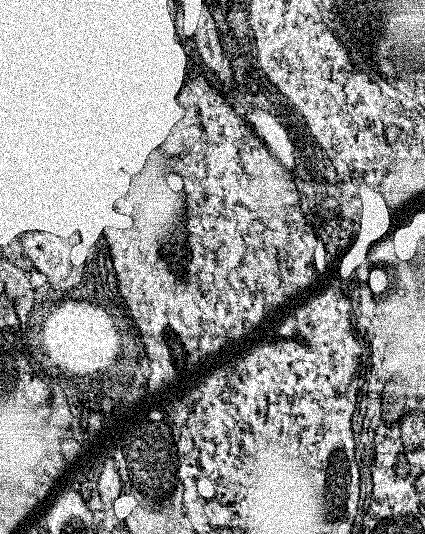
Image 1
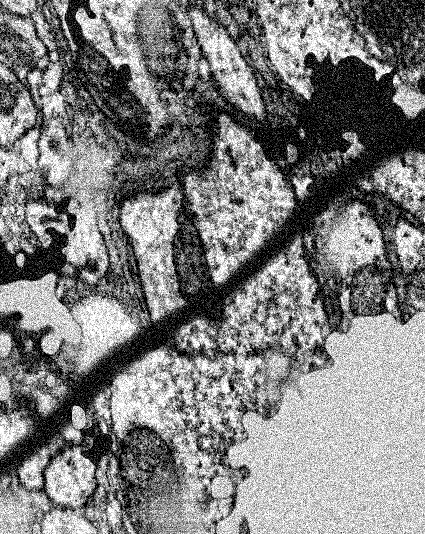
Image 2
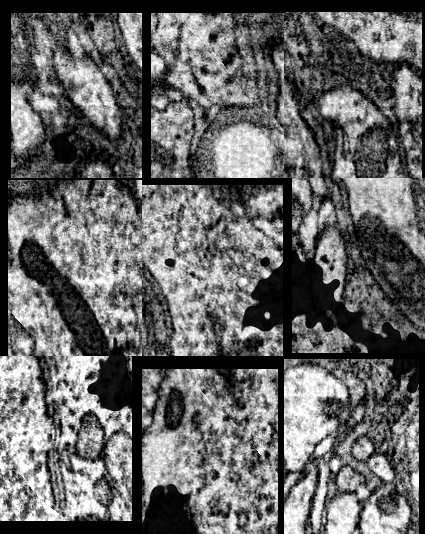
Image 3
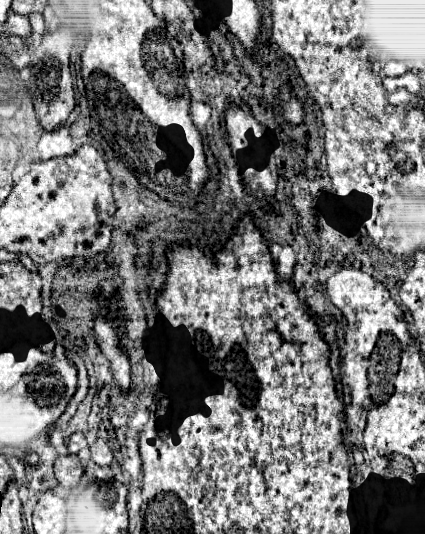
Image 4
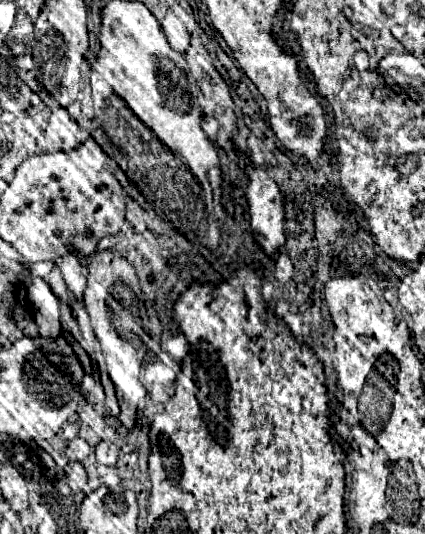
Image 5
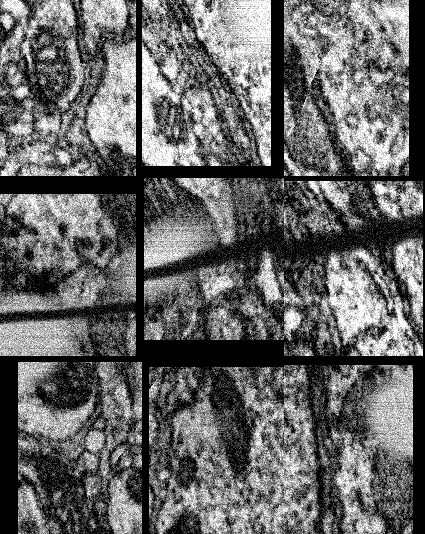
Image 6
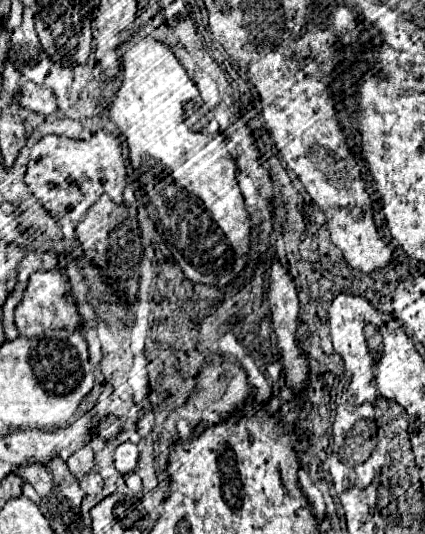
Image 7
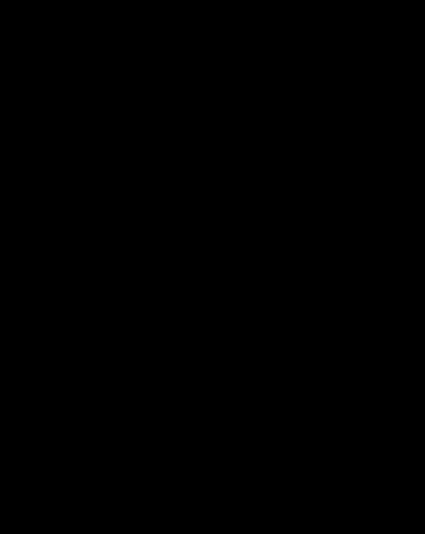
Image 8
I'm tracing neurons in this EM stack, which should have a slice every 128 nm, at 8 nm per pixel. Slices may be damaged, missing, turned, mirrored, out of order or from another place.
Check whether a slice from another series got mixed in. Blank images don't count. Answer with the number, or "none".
none

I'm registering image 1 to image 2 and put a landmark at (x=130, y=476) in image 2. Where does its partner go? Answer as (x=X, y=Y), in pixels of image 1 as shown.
(x=130, y=456)

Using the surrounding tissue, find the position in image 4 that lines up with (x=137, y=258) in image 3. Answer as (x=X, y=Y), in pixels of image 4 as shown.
(x=283, y=269)

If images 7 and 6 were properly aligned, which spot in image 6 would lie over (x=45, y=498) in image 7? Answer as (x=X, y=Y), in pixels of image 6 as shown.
(x=53, y=504)

